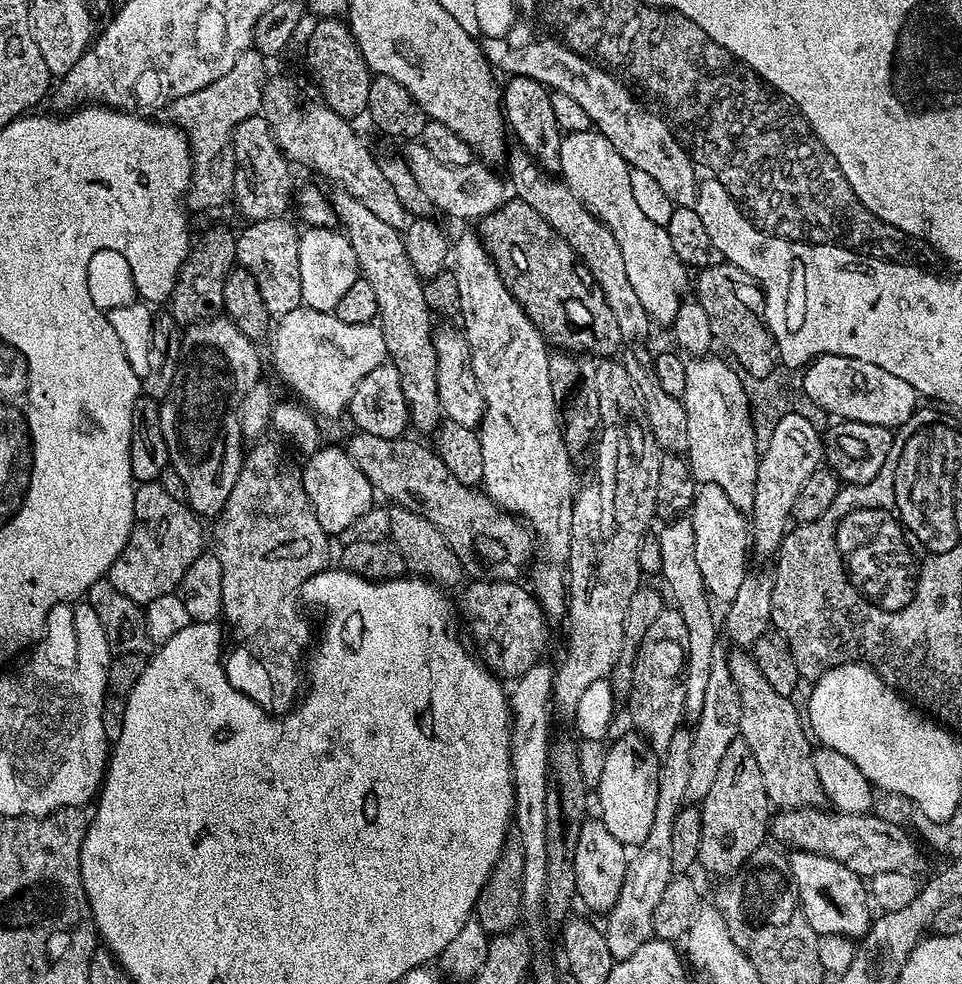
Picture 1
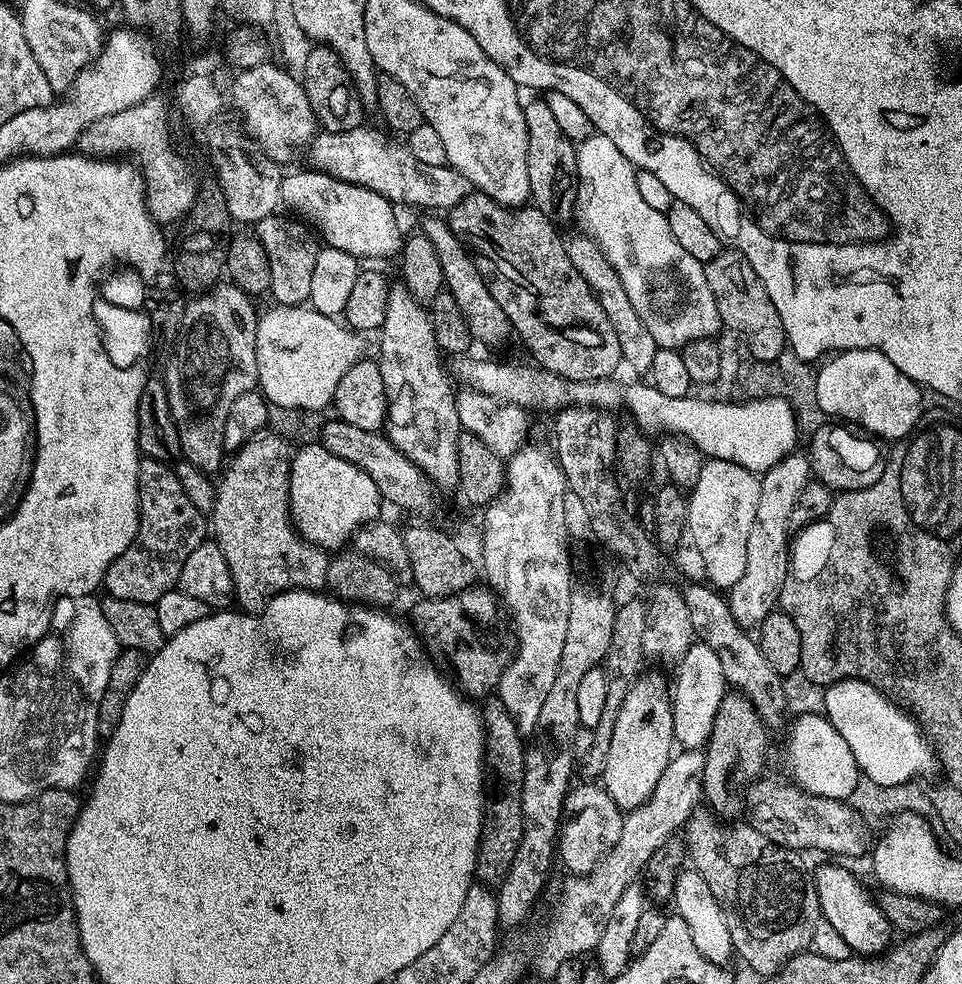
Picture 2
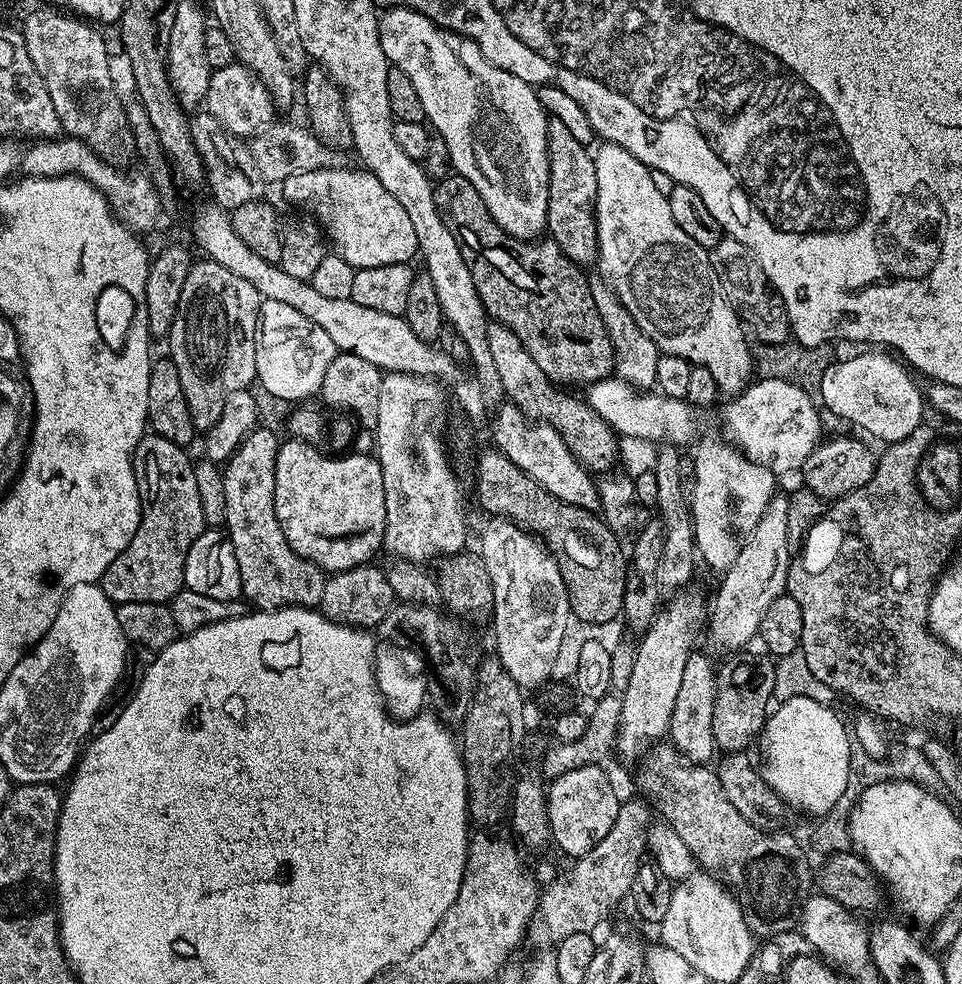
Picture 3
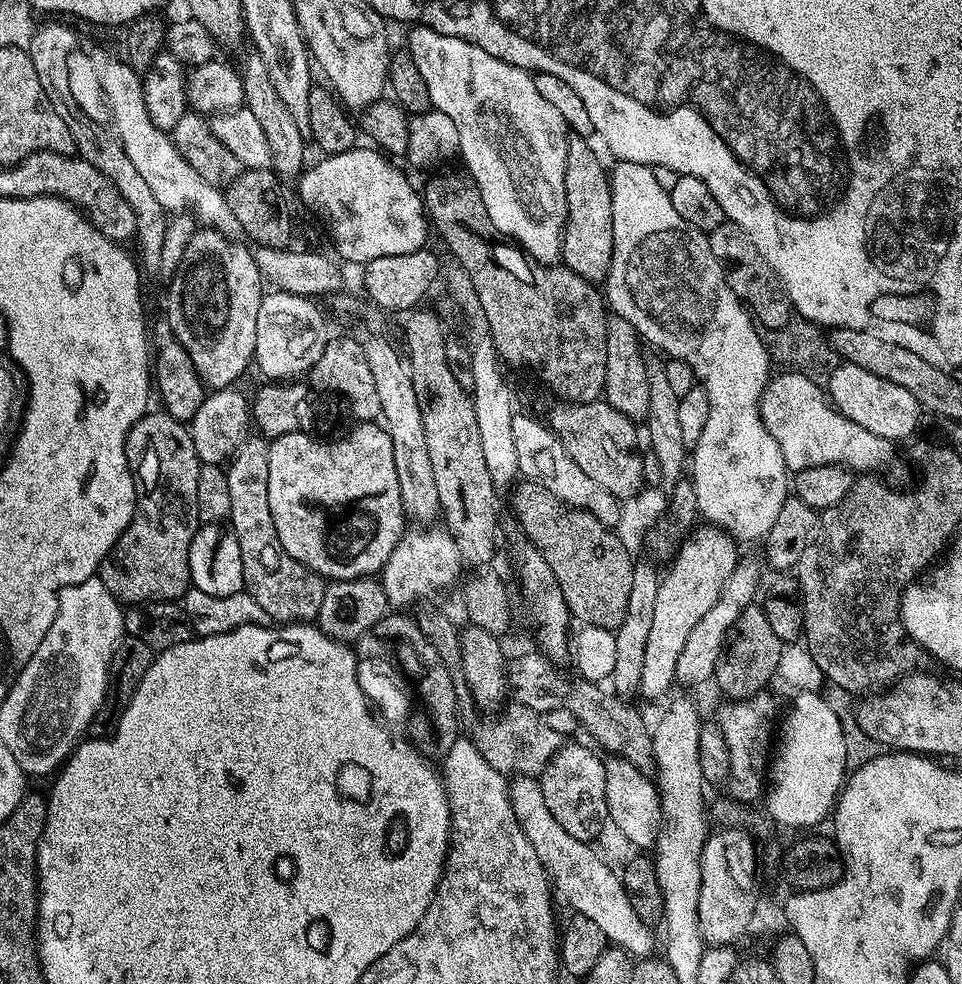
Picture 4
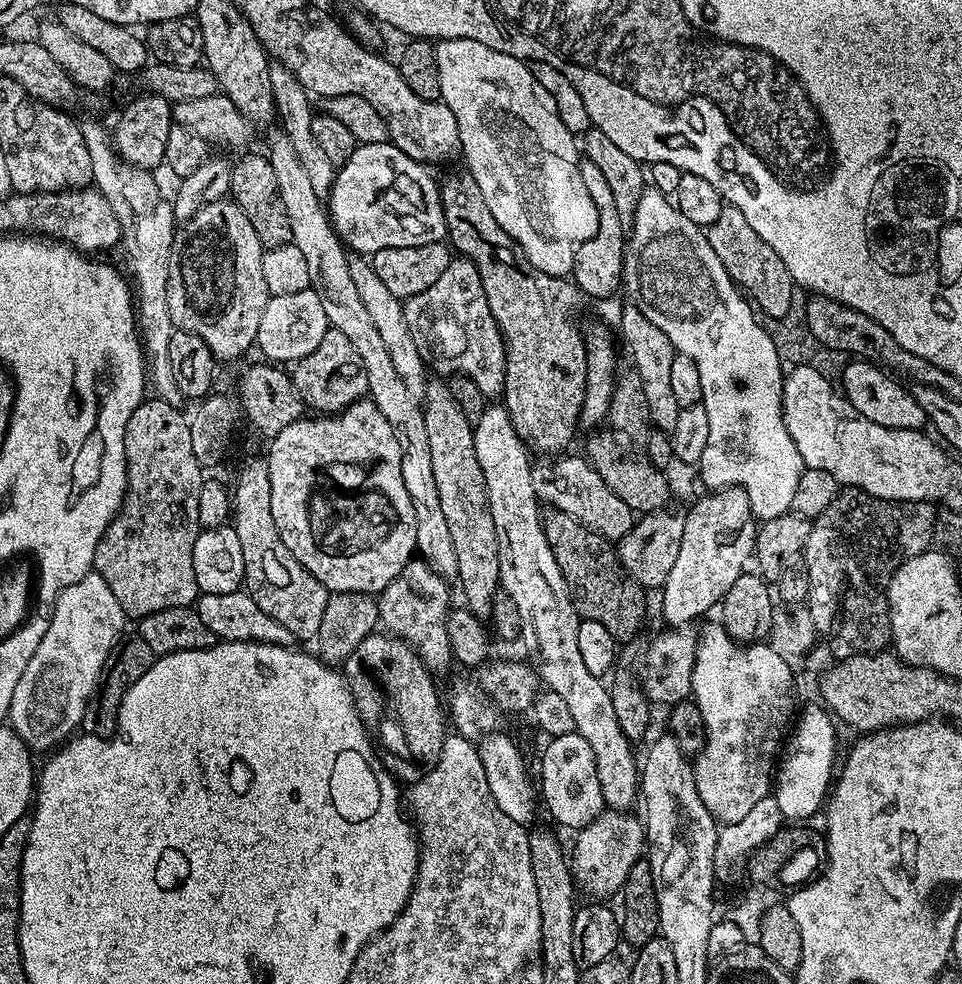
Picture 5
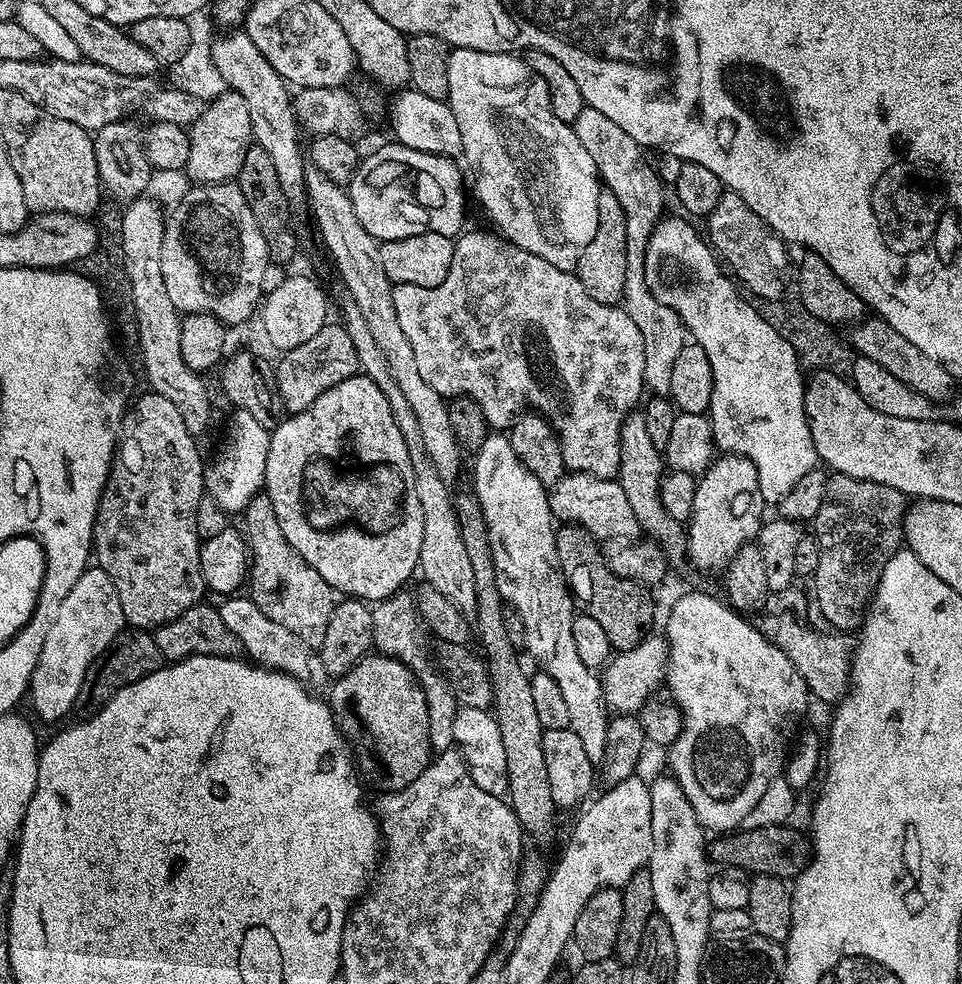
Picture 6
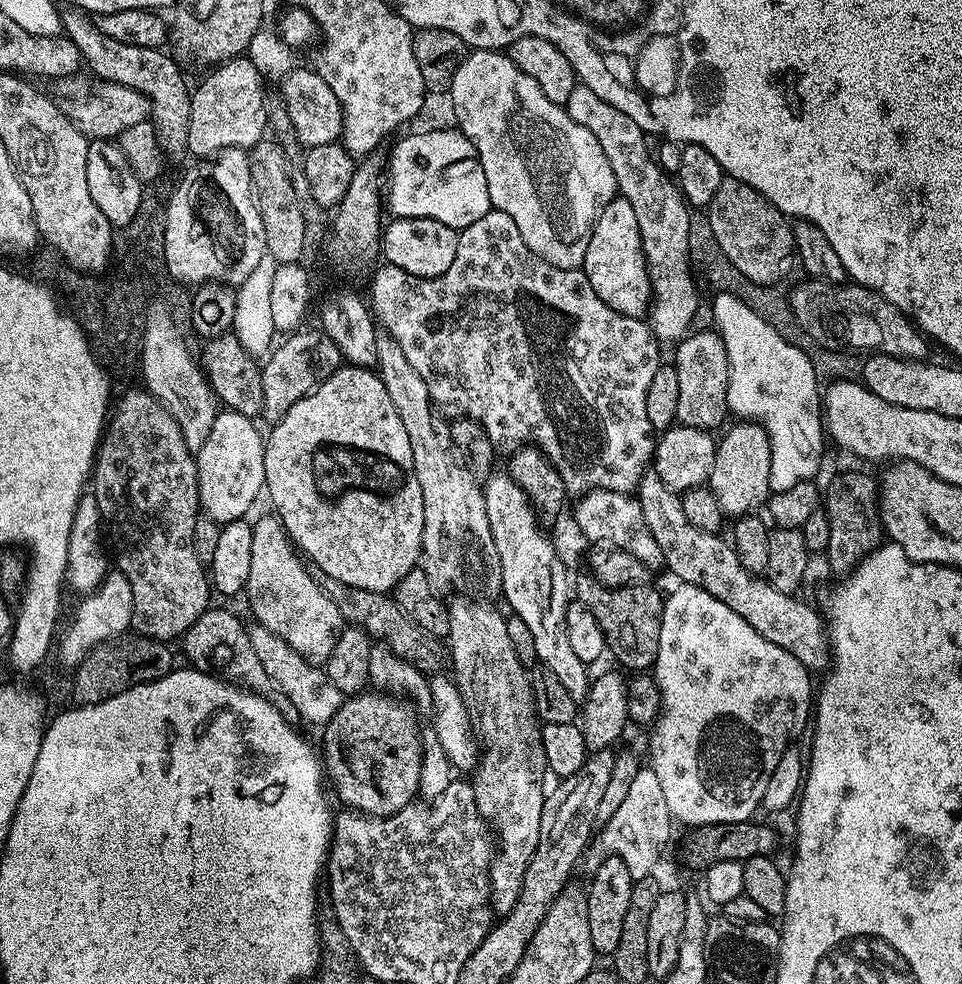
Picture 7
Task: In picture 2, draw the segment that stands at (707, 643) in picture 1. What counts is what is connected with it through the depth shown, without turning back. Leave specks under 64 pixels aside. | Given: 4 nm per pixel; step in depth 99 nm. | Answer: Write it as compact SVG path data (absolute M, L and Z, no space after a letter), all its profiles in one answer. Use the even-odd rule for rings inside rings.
M693 642L675 665L674 672L677 672L676 685L673 683L670 688L673 741L684 750L703 749L714 730L714 714L718 714L718 706L730 688L722 674L722 662L710 646Z

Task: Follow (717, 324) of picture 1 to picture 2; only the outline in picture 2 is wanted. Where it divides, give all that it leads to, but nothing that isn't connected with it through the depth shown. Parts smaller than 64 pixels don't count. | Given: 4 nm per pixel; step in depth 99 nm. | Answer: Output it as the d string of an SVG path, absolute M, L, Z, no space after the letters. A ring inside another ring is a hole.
M722 250L704 265L706 282L710 282L710 290L714 294L714 302L718 302L720 323L729 333L744 332L752 344L753 352L761 357L776 356L781 346L781 325L777 319L779 312L773 312L768 305L768 297L762 288L753 285L754 266L741 252Z

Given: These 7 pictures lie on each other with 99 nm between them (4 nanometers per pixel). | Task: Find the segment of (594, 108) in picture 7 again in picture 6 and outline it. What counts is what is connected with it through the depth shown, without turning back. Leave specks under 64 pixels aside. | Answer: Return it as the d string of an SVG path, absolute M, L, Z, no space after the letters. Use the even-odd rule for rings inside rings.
M585 106L572 129L578 134L578 142L590 150L590 158L594 158L596 170L600 173L603 187L618 198L622 205L622 214L626 214L626 286L622 307L634 318L634 326L642 330L642 350L646 350L646 370L644 371L644 387L657 397L667 397L670 390L670 373L674 371L674 358L682 354L690 333L680 321L680 316L670 306L658 302L644 281L644 252L652 232L660 223L664 212L664 191L666 185L651 163L644 164L645 149L640 147L622 126L610 122L606 114Z

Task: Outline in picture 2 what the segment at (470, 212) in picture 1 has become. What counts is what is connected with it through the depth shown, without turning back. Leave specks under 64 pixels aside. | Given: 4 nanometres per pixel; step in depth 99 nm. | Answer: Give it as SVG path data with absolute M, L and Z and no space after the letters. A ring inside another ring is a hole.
M361 126L345 132L317 131L311 145L312 160L317 169L351 184L360 184L391 200L393 205L413 204L422 210L447 210L458 206L470 191L468 180L456 168L422 166L408 149L407 143L387 140L376 128Z

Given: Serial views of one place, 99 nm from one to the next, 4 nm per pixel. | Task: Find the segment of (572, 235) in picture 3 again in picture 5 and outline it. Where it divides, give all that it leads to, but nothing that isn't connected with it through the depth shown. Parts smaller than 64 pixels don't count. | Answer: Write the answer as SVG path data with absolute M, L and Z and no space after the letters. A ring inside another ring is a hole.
M581 159L580 173L582 186L586 186L586 194L590 194L594 206L598 206L598 230L594 238L582 242L578 246L578 254L574 254L574 266L570 276L576 281L581 293L585 297L593 296L596 300L604 300L616 291L621 291L624 279L624 250L626 247L626 224L620 219L618 210L614 206L614 194L610 194L610 185L602 175L602 170L594 166L594 162Z

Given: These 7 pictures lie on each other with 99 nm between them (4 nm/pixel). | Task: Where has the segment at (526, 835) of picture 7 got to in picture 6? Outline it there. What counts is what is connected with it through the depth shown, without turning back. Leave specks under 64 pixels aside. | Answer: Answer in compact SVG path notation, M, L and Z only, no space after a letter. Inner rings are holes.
M370 326L362 330L362 340L354 342L354 354L358 354L360 372L369 376L386 394L386 402L390 402L390 410L394 414L394 422L398 422L398 430L402 430L402 438L408 447L412 459L412 469L416 475L418 502L422 502L422 550L418 565L419 575L423 583L434 586L457 608L465 614L476 611L476 591L474 590L474 570L470 567L470 554L466 554L466 545L462 543L460 523L454 509L454 500L448 494L445 477L430 462L424 452L422 434L418 430L418 418L414 418L414 410L410 410L410 402L406 402L402 390L398 390L398 382L394 382L394 374L390 374L390 366L386 366L386 358L378 342L370 340Z

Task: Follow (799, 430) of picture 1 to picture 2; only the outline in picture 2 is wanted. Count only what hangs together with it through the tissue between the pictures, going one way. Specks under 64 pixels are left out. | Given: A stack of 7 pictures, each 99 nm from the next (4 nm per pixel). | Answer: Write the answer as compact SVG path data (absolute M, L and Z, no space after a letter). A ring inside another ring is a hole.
M804 454L782 458L782 462L759 477L758 511L754 513L754 526L746 541L746 574L738 578L726 596L734 618L742 626L759 625L771 612L777 611L790 559L790 513L794 511L794 502L798 502L802 486L806 486L809 479L810 461Z

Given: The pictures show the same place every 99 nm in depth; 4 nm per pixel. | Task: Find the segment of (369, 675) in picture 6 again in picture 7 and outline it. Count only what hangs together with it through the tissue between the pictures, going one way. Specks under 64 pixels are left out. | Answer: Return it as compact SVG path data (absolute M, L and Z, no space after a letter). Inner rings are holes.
M365 690L349 695L345 699L344 705L330 718L330 722L323 725L324 748L322 747L322 763L326 769L327 779L336 787L336 792L340 795L340 804L349 808L354 808L358 812L364 812L367 816L389 816L398 810L402 810L407 804L413 803L417 799L420 791L420 775L422 774L422 746L420 745L420 726L415 711L403 699L397 698L389 693L379 690Z

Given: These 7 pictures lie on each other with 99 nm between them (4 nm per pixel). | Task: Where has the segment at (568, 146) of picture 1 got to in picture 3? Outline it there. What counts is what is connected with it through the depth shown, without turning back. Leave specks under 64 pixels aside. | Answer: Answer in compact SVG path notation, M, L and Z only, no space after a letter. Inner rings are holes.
M607 142L595 149L598 190L596 191L596 237L598 238L599 275L613 288L638 326L666 356L677 356L697 368L708 368L717 393L735 398L748 387L754 376L753 349L740 313L719 291L720 283L712 269L709 249L698 246L670 214L670 202L654 186L652 169L622 146Z

